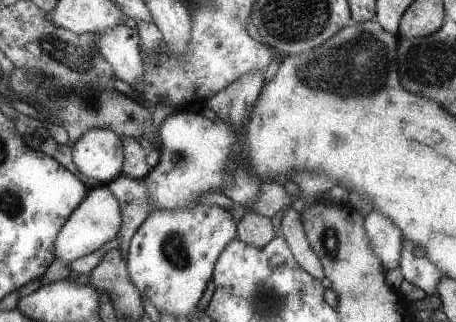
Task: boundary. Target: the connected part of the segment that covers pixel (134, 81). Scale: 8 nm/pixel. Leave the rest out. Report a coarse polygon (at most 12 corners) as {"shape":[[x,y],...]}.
{"shape":[[124,24],[98,34],[117,78],[138,85],[145,72],[138,31]]}

